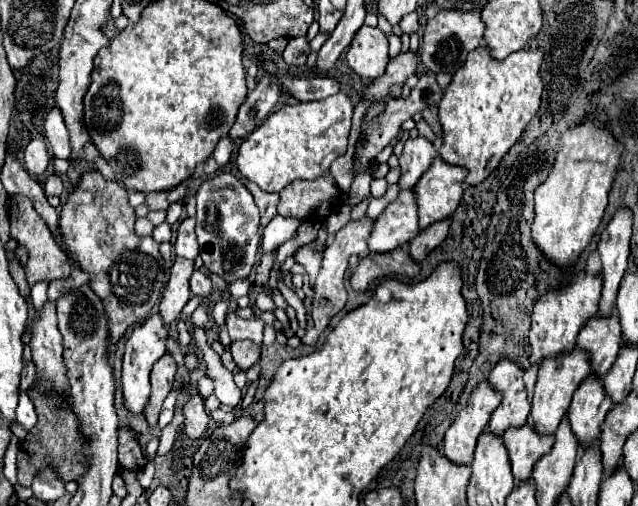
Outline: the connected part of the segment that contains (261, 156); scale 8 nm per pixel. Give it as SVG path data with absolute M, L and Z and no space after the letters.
M335 93L323 101L281 105L261 127L257 127L239 147L237 167L243 177L257 183L263 191L279 193L295 179L319 179L331 163L347 151L353 103L345 93Z

